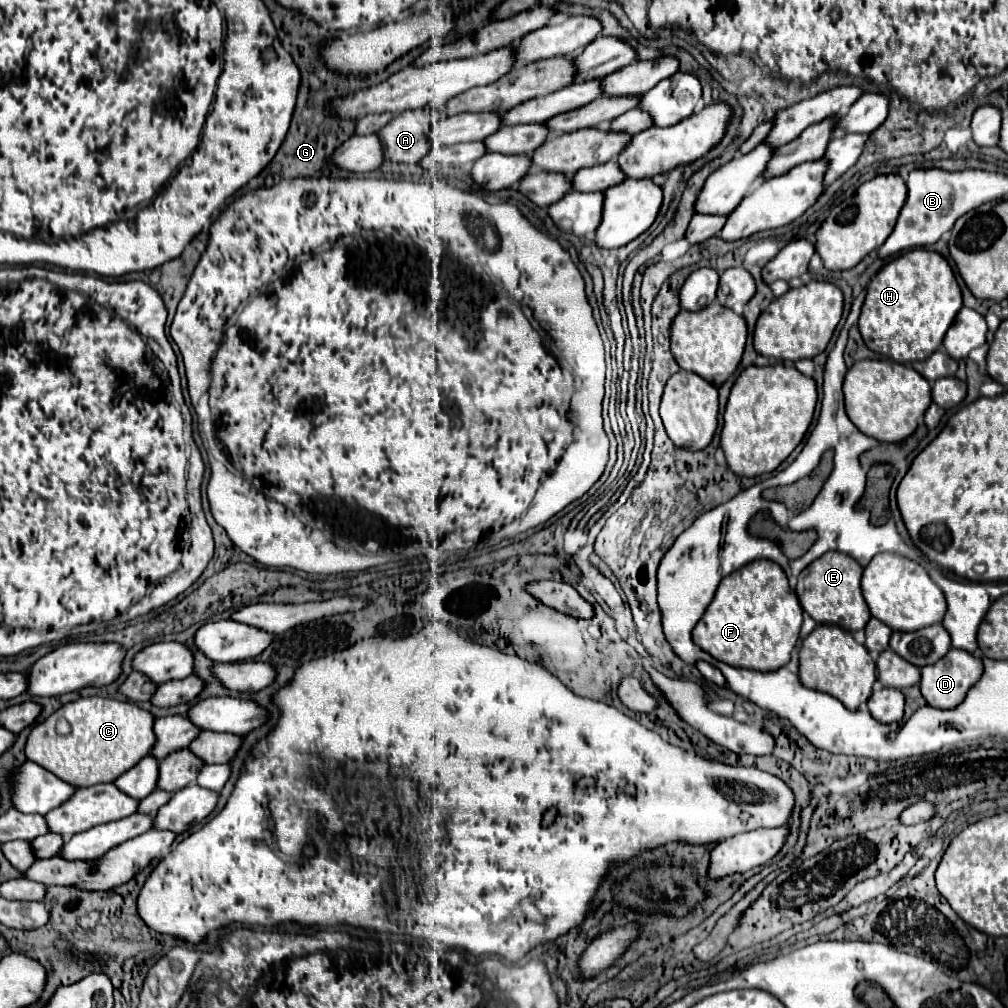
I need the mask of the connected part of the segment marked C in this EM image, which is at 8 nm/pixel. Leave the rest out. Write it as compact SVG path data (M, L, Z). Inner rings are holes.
M78 698L36 724L26 740L24 756L72 786L114 782L138 764L154 744L154 716L136 704L112 698ZM57 722L57 727L56 727ZM65 735L65 736L60 736Z

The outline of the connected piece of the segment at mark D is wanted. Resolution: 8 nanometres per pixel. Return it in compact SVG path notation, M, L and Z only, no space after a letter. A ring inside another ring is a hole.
M952 648L936 664L922 668L922 696L934 708L954 708L964 700L968 688L974 686L980 676L980 658L966 650Z

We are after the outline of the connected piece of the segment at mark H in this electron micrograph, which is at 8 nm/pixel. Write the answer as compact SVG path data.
M914 248L886 262L870 280L858 330L872 352L898 364L912 364L938 350L960 308L962 294L950 264L938 252Z

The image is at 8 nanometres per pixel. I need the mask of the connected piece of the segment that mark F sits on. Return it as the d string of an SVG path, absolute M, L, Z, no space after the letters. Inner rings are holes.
M754 560L740 570L728 574L722 578L722 584L716 590L714 600L706 608L702 620L696 624L692 636L698 646L714 656L716 660L730 664L730 666L742 666L748 670L758 670L758 672L772 672L790 662L790 652L794 650L798 642L798 632L802 626L802 606L792 592L788 578L784 570L772 562L772 560Z

